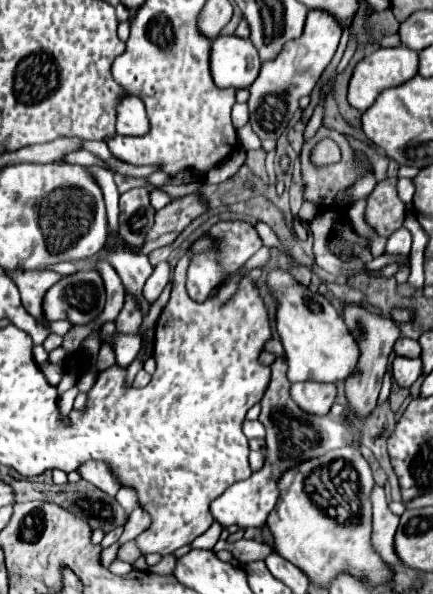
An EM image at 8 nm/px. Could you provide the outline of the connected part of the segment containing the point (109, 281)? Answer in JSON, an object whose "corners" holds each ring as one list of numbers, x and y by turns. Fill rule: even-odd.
{"corners":[[104,258,96,262,96,272,102,276,102,282,106,288,106,308,98,322,98,324,104,324,110,320,116,320,116,314,120,312,120,306,124,304,124,284,120,282,116,270,112,270,108,262,104,262]]}

